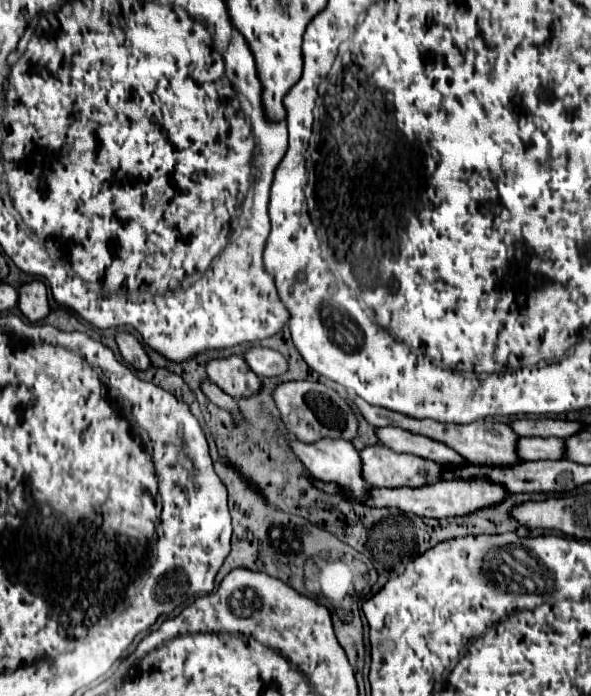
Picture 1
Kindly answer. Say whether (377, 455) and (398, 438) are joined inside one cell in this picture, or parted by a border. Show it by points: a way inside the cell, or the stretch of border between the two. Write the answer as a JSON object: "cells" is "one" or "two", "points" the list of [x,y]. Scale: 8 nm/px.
{"cells":"two","points":[[379,444],[384,445],[387,449],[392,449],[395,453],[416,455],[417,457],[439,463],[442,466]]}

